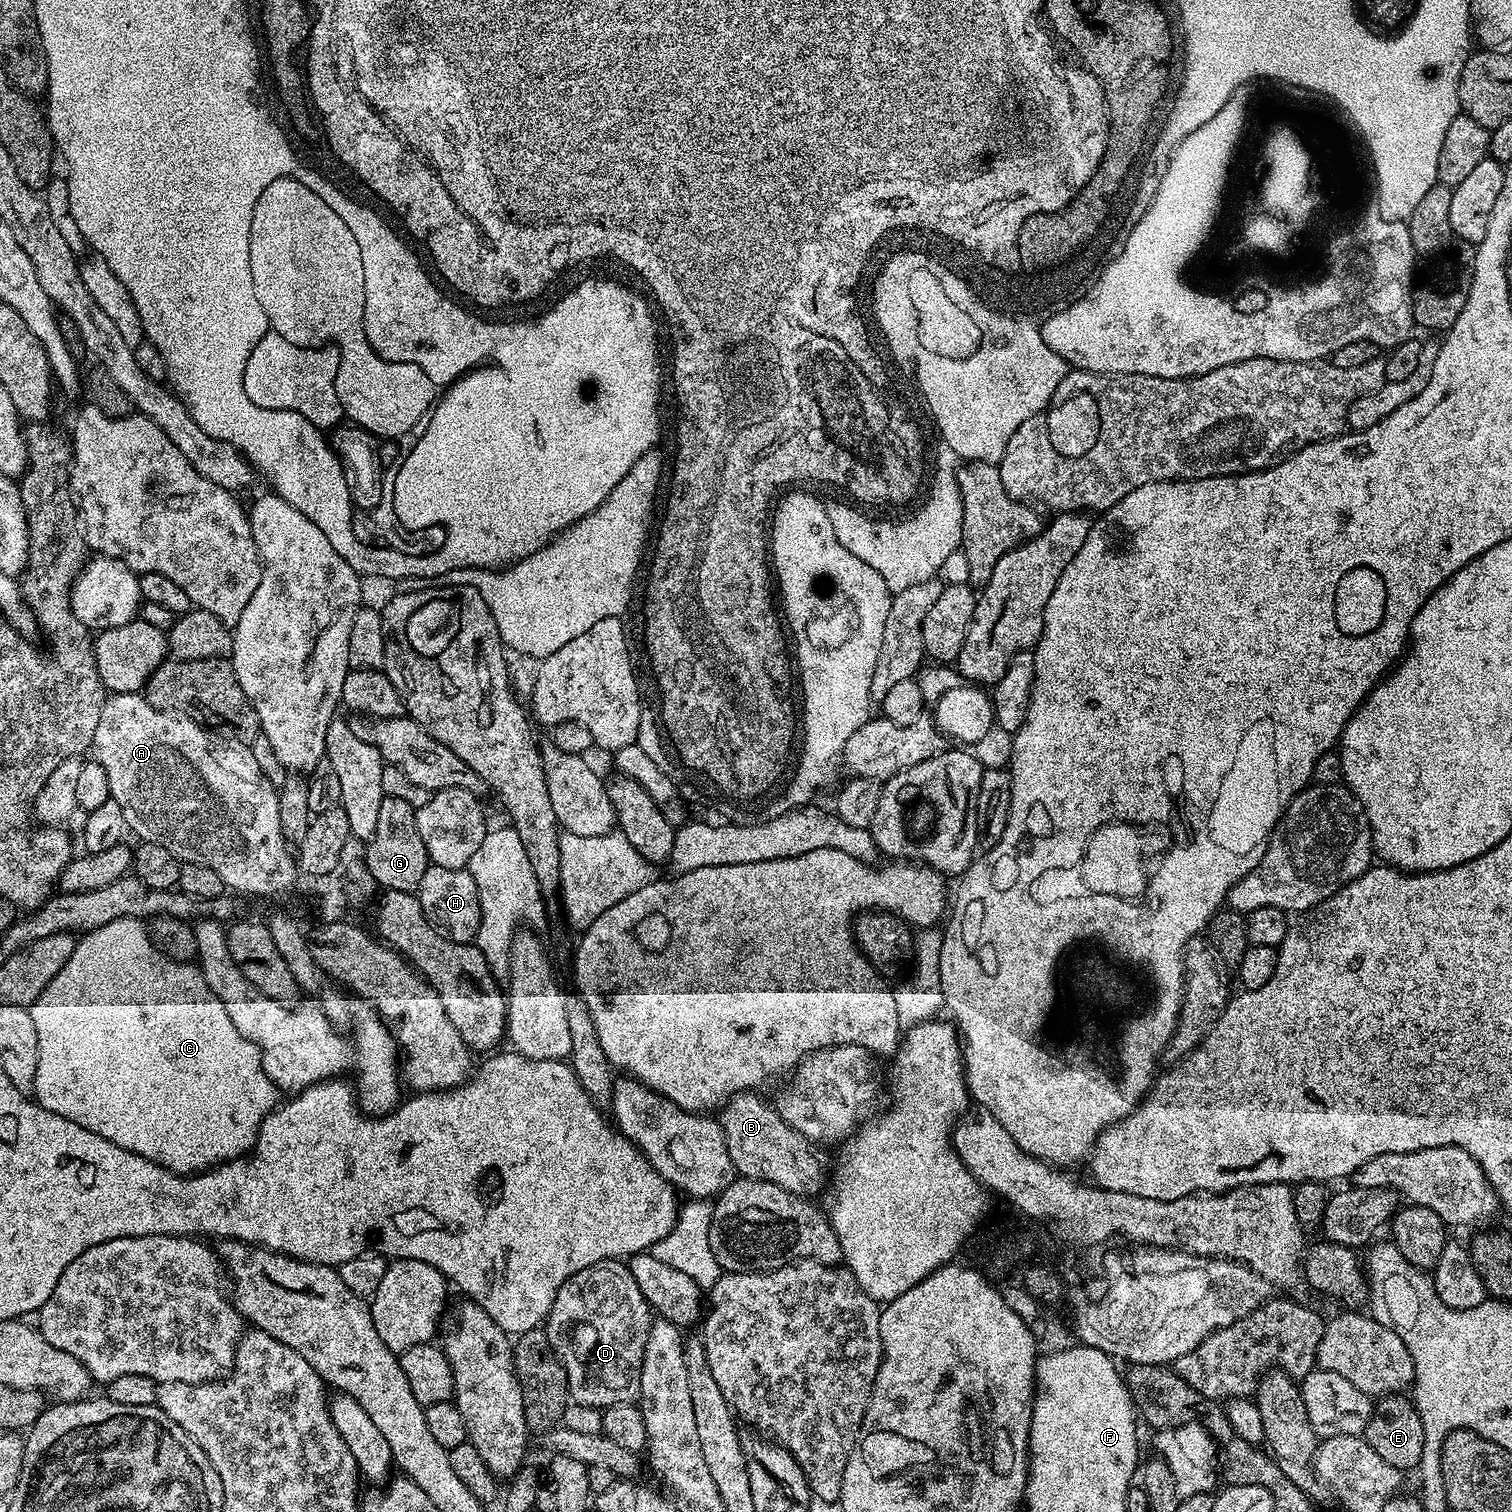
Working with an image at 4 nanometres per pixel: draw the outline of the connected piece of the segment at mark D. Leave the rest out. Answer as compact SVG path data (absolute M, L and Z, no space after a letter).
M623 1259L594 1262L594 1266L586 1266L586 1270L578 1270L578 1274L566 1278L566 1282L562 1282L562 1286L554 1298L554 1306L550 1310L550 1314L546 1321L546 1331L548 1333L548 1341L554 1350L554 1354L562 1362L562 1366L566 1370L568 1395L576 1404L581 1404L587 1408L598 1408L603 1410L615 1404L633 1403L633 1401L639 1397L640 1375L642 1374L642 1354L646 1354L646 1340L652 1329L653 1319L654 1313L652 1309L648 1307L648 1303L642 1298L642 1290L638 1290L638 1282L634 1282L634 1274L630 1274L628 1265Z

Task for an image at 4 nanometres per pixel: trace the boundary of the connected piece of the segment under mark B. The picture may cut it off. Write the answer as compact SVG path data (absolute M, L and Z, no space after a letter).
M755 1091L739 1092L719 1109L718 1119L726 1134L732 1167L743 1179L774 1182L796 1196L816 1198L820 1183L826 1180L817 1145L791 1128L769 1101L767 1104Z

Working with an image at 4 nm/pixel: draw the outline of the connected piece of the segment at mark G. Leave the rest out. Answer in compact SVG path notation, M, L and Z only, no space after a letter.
M385 796L378 809L378 826L366 841L365 848L368 849L364 852L362 863L381 889L419 893L422 874L426 874L430 861L422 843L422 834L418 834L416 809L410 806L410 802Z

